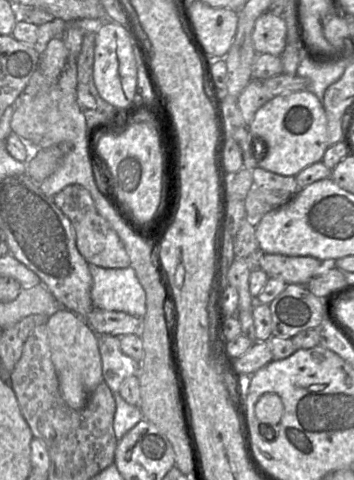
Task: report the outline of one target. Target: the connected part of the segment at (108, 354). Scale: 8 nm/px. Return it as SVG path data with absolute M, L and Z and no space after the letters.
M97 334L97 344L103 379L111 392L119 392L125 378L138 374L139 362L122 352L118 336Z

